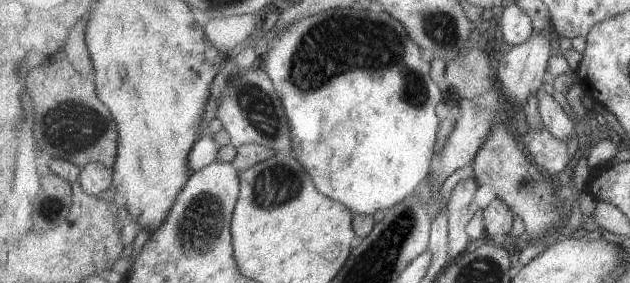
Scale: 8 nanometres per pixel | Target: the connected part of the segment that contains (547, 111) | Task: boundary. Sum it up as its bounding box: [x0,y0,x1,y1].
[537,89,576,141]

